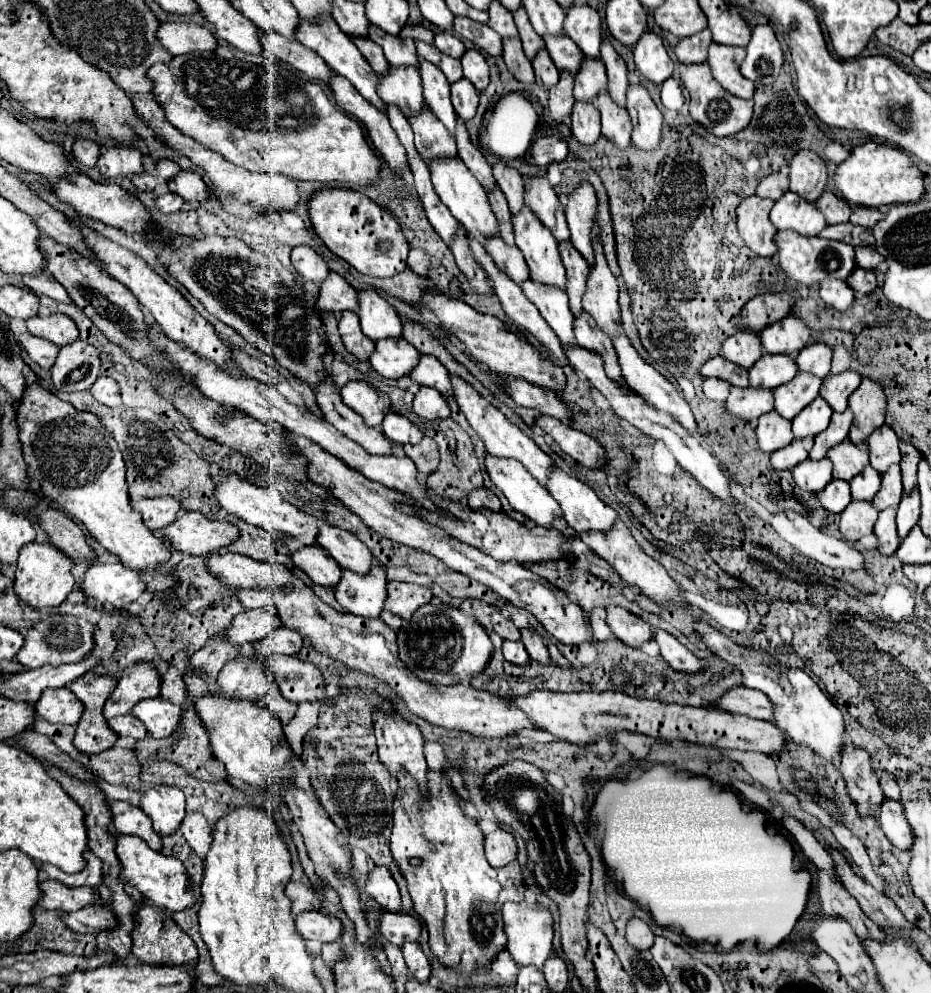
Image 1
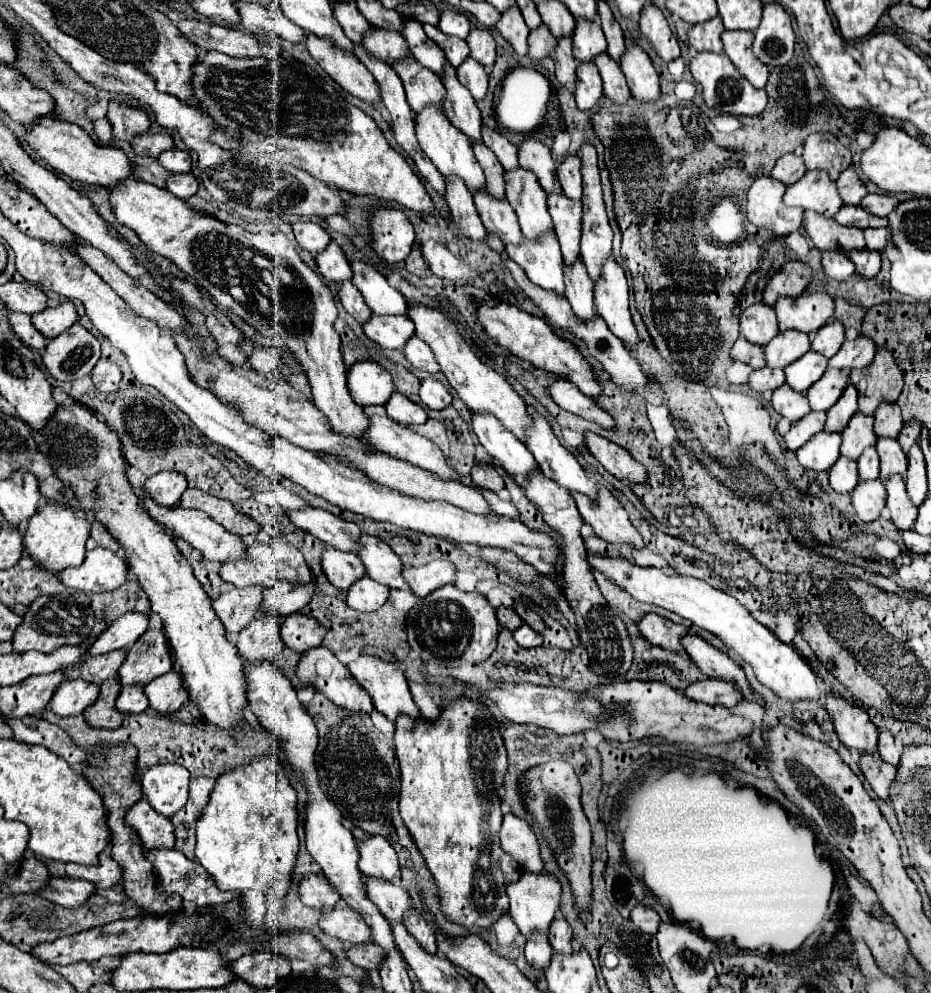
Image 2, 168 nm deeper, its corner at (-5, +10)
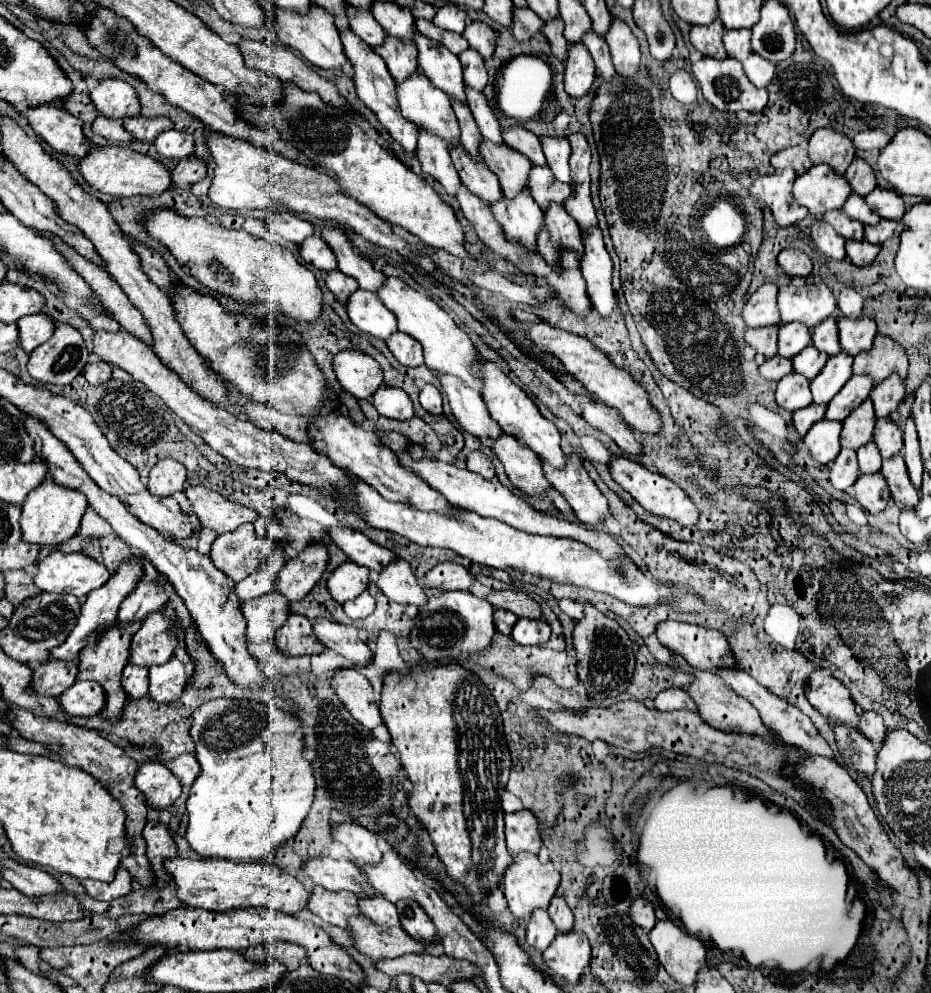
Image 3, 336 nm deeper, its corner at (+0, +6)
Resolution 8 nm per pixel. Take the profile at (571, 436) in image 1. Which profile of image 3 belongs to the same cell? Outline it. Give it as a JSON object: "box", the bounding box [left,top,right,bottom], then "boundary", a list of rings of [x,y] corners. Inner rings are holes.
{"box":[610,455,700,527],"boundary":[[[620,455],[612,457],[610,473],[612,473],[614,481],[616,481],[622,489],[626,489],[646,511],[650,511],[650,513],[654,513],[654,515],[658,515],[658,517],[674,519],[674,521],[678,521],[678,523],[684,525],[684,527],[696,525],[696,521],[698,521],[698,517],[700,517],[700,511],[696,509],[696,505],[692,503],[692,499],[690,499],[676,483],[672,483],[670,479],[666,479],[666,477],[662,477],[662,475],[656,475],[656,473],[648,471],[644,465],[636,463],[636,461],[628,459],[628,457],[620,457]]]}

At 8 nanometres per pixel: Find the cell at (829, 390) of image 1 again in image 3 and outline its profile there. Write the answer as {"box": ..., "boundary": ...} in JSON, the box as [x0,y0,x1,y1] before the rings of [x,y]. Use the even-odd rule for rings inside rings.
{"box":[838,315,876,357],"boundary":[[[842,315],[838,317],[838,329],[842,349],[854,357],[860,351],[868,351],[868,347],[872,347],[876,335],[876,321],[866,315],[858,319],[848,319]]]}

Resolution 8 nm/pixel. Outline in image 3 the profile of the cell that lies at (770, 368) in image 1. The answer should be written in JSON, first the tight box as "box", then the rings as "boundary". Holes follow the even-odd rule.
{"box":[778,321,812,359],"boundary":[[[798,321],[782,325],[780,335],[778,335],[778,355],[790,359],[790,357],[798,355],[802,349],[806,349],[808,345],[812,345],[810,327],[806,327],[804,323],[798,323]]]}

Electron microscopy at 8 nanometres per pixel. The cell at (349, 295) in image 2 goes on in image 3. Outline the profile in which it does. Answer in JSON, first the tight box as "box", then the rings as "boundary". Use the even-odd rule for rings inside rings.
{"box":[324,269,358,303],"boundary":[[[338,269],[328,271],[324,283],[326,283],[326,287],[336,295],[336,299],[338,299],[340,303],[346,303],[346,301],[348,301],[348,295],[358,289],[356,279],[352,279],[350,275],[344,275],[344,273],[338,271]]]}

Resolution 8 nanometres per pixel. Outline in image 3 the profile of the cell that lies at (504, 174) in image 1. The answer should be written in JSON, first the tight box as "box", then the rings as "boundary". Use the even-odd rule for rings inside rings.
{"box":[464,85,502,143],"boundary":[[[470,85],[464,87],[466,89],[466,101],[468,101],[468,107],[478,123],[478,129],[482,133],[484,139],[490,139],[494,143],[500,143],[502,141],[502,135],[500,135],[500,123],[494,115],[494,111],[490,109],[486,97],[482,91],[476,91],[472,89]]]}

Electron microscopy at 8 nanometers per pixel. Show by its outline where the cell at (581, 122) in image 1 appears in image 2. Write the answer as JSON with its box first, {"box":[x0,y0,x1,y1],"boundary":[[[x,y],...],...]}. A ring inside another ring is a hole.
{"box":[575,63,603,111],"boundary":[[[589,63],[589,67],[577,69],[577,91],[575,91],[575,101],[579,111],[589,111],[595,107],[595,103],[603,97],[603,87],[601,87],[601,77],[597,75],[597,67]]]}

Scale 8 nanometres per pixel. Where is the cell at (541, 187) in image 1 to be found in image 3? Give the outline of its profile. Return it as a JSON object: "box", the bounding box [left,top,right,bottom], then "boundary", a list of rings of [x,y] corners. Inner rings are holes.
{"box":[502,125,546,165],"boundary":[[[512,125],[512,127],[502,129],[502,139],[504,139],[504,143],[508,143],[512,149],[528,155],[528,159],[530,159],[534,165],[546,165],[540,139],[538,139],[532,131],[524,129],[522,125]]]}

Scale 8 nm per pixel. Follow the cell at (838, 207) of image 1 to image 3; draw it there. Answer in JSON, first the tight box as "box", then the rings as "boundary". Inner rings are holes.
{"box":[844,159,876,197],"boundary":[[[854,159],[844,175],[846,175],[848,183],[852,185],[852,191],[858,195],[866,197],[876,187],[874,169],[864,159]]]}

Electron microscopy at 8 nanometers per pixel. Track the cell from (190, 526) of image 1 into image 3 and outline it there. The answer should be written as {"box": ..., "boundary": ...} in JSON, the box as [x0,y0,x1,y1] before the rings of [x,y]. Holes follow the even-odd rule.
{"box":[186,487,272,537],"boundary":[[[188,487],[186,497],[190,499],[192,511],[198,517],[198,521],[204,527],[214,529],[218,535],[228,533],[244,523],[252,523],[256,533],[264,537],[268,525],[272,523],[270,517],[264,517],[254,509],[232,503],[208,487]]]}

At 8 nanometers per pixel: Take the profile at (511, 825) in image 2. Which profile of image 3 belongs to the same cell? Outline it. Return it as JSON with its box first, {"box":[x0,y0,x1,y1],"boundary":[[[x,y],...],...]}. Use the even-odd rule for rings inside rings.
{"box":[506,809,542,855],"boundary":[[[520,809],[506,815],[506,841],[512,855],[520,851],[538,853],[538,849],[542,847],[542,837],[538,831],[538,819],[532,811]]]}

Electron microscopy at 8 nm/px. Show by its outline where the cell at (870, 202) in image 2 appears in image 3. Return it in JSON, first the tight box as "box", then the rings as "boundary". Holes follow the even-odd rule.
{"box":[866,187,906,219],"boundary":[[[876,187],[866,197],[866,201],[882,219],[900,219],[900,215],[904,215],[904,211],[906,211],[902,197],[892,189]]]}

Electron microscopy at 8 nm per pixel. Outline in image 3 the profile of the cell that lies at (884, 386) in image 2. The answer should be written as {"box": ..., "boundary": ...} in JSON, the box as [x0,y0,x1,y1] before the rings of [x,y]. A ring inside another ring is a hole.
{"box":[854,335,908,385],"boundary":[[[876,335],[872,349],[862,351],[854,357],[854,373],[868,373],[874,377],[874,385],[884,381],[888,375],[908,373],[908,357],[906,351],[892,341],[890,337]]]}

